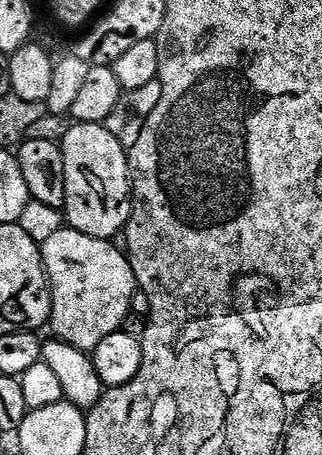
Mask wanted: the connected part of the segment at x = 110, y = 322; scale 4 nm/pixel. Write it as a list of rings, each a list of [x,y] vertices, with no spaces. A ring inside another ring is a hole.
[[[71,228],[56,230],[48,239],[43,239],[42,253],[44,256],[44,268],[48,272],[48,281],[52,287],[52,316],[50,330],[55,337],[62,342],[68,342],[74,348],[91,352],[106,340],[114,331],[125,325],[124,317],[132,306],[132,297],[138,294],[136,285],[136,270],[128,263],[129,255],[123,249],[112,246],[107,238],[95,238],[86,236],[82,232]]]

